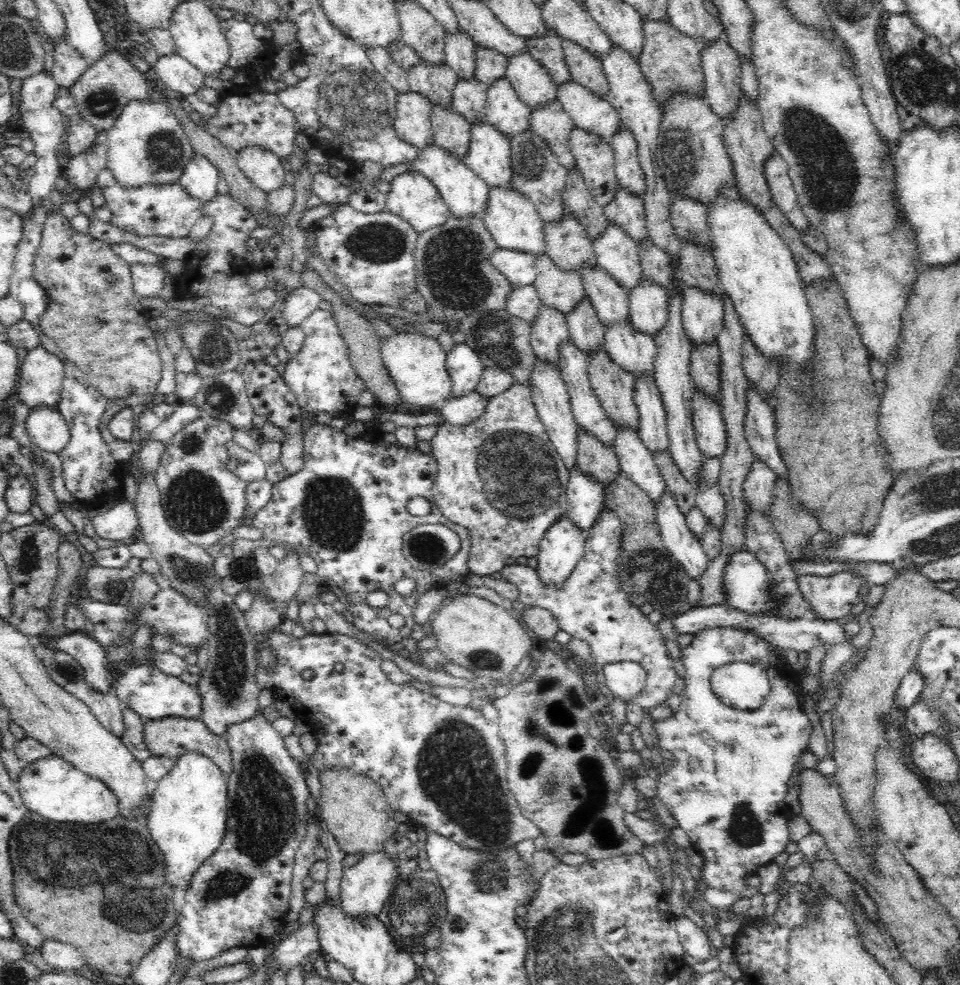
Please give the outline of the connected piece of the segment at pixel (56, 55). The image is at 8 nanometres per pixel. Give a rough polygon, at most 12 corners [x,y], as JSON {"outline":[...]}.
{"outline":[[67,42],[53,45],[51,74],[70,89],[89,64]]}

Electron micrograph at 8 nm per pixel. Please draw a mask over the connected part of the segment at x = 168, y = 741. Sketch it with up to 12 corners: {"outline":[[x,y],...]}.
{"outline":[[201,718],[144,719],[144,744],[154,757],[202,754],[225,776],[228,740]]}

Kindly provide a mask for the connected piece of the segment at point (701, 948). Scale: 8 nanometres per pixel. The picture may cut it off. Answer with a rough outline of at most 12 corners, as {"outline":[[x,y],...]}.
{"outline":[[677,917],[677,931],[689,957],[712,958],[707,933],[688,919]]}

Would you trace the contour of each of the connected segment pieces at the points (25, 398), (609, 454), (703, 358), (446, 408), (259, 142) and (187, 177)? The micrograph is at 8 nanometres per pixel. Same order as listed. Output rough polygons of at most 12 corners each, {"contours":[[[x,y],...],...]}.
{"contours":[[[42,345],[22,352],[18,400],[58,408],[64,363]],[[579,426],[577,467],[603,487],[621,468],[614,446]],[[717,342],[693,344],[690,375],[695,390],[720,392]],[[474,390],[446,400],[445,423],[467,426],[484,413],[490,398]],[[229,93],[206,119],[233,151],[258,146],[289,161],[295,114],[277,94]],[[196,153],[179,184],[206,205],[219,194],[218,169]]]}

